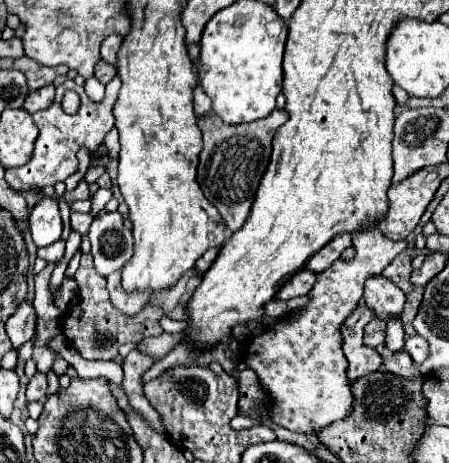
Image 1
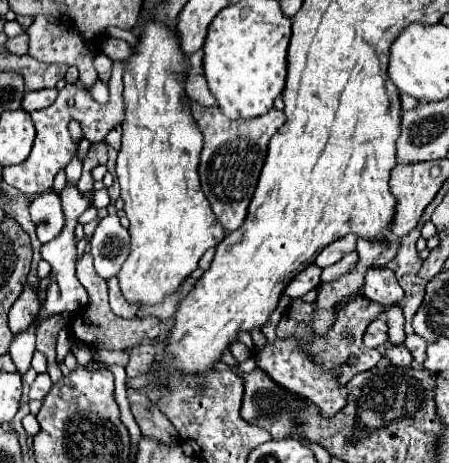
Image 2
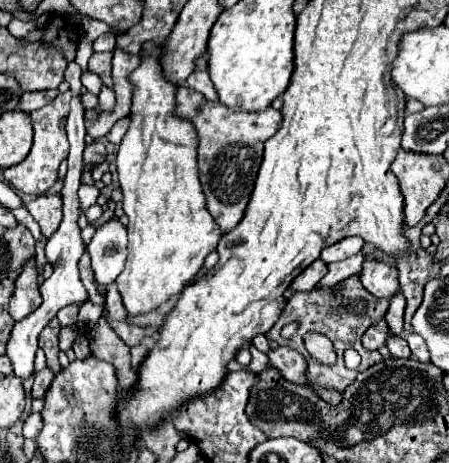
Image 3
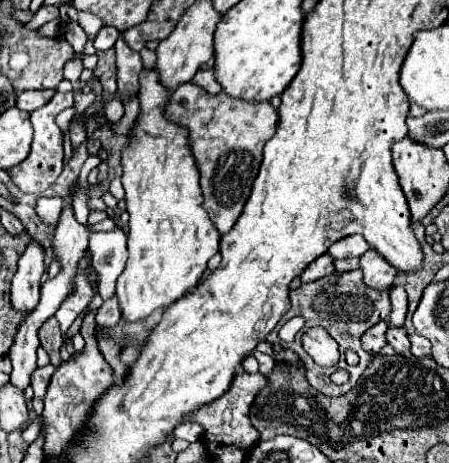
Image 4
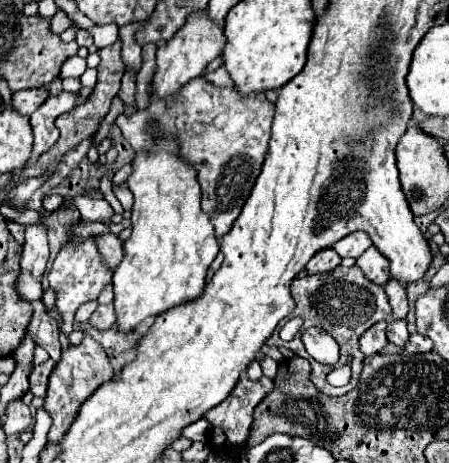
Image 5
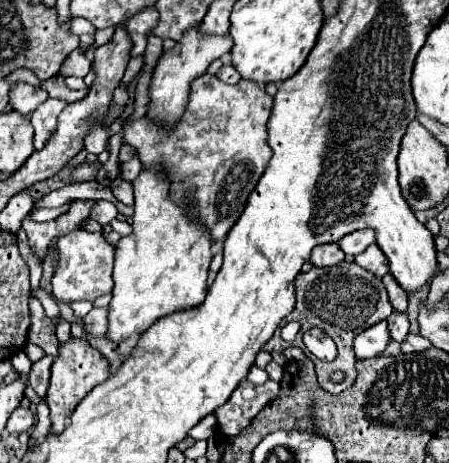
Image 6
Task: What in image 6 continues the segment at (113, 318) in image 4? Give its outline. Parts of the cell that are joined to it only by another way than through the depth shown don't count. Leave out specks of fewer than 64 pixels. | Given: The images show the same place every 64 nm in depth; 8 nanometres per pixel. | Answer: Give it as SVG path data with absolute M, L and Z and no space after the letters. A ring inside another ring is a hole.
M92 308L86 316L84 316L84 324L86 330L94 336L94 338L102 338L106 336L106 308Z

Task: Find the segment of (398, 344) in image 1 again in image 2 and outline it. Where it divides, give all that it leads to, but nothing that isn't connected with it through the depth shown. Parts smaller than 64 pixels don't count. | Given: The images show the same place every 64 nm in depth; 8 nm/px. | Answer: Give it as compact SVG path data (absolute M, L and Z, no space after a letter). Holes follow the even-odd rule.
M396 304L392 310L386 310L386 322L388 322L388 338L390 344L400 344L404 342L404 316L402 316L402 306Z

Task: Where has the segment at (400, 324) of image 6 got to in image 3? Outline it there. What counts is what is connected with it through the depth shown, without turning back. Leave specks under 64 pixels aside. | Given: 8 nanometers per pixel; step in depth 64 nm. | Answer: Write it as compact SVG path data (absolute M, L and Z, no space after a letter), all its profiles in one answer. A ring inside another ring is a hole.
M390 336L390 338L388 338L388 342L386 342L386 346L390 348L392 356L396 356L396 358L408 358L408 356L410 356L408 342L406 342L406 340L402 340L400 336Z

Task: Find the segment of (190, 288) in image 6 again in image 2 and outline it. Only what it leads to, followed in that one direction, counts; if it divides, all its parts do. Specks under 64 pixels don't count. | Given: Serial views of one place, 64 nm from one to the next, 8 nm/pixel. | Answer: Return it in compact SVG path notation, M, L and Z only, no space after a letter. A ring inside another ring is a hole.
M148 22L146 28L144 28L144 34L140 36L140 44L136 48L136 52L128 58L128 66L124 70L124 100L126 100L126 118L122 122L122 148L118 152L118 160L116 160L116 176L118 176L118 182L120 182L120 188L122 188L122 200L124 200L124 212L130 220L130 238L132 238L132 246L130 246L130 256L128 260L124 262L120 274L118 274L118 280L120 280L120 290L124 294L124 298L130 302L130 304L138 304L138 306L152 306L152 304L160 304L166 296L174 294L178 290L178 286L198 268L198 262L200 258L204 256L204 252L208 248L214 248L218 246L218 242L224 238L224 228L218 224L218 220L214 218L212 210L210 210L210 204L200 188L200 180L198 180L198 154L200 154L200 148L202 148L202 134L194 122L194 118L190 116L188 108L182 104L182 96L184 96L184 84L182 80L186 78L186 72L188 72L188 66L184 62L184 56L180 52L180 46L178 46L178 40L176 40L176 32L174 28L164 28L164 24L160 22Z

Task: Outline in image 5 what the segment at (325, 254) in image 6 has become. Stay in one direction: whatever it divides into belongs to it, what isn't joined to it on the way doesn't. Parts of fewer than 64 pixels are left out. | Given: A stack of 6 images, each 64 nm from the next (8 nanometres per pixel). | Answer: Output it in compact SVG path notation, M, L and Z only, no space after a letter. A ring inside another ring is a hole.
M324 248L312 256L312 260L306 264L306 270L308 270L308 274L328 272L328 270L336 268L340 262L342 262L342 258L338 256L338 252L334 252L334 248Z

